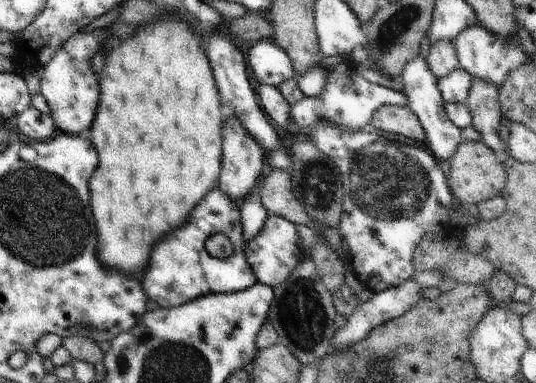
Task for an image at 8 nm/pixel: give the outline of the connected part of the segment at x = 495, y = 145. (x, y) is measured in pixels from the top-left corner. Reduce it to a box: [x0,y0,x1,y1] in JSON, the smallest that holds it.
[464,79,507,154]

